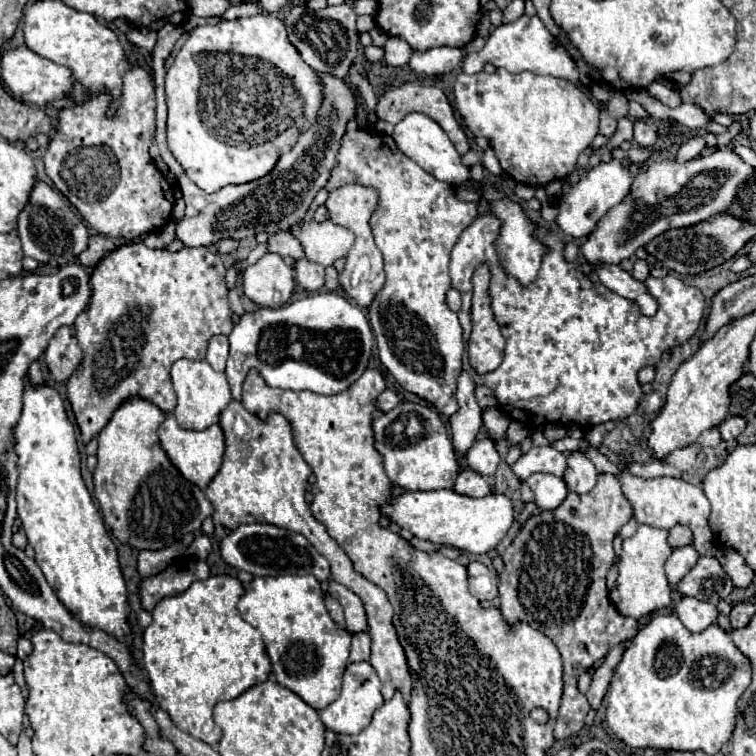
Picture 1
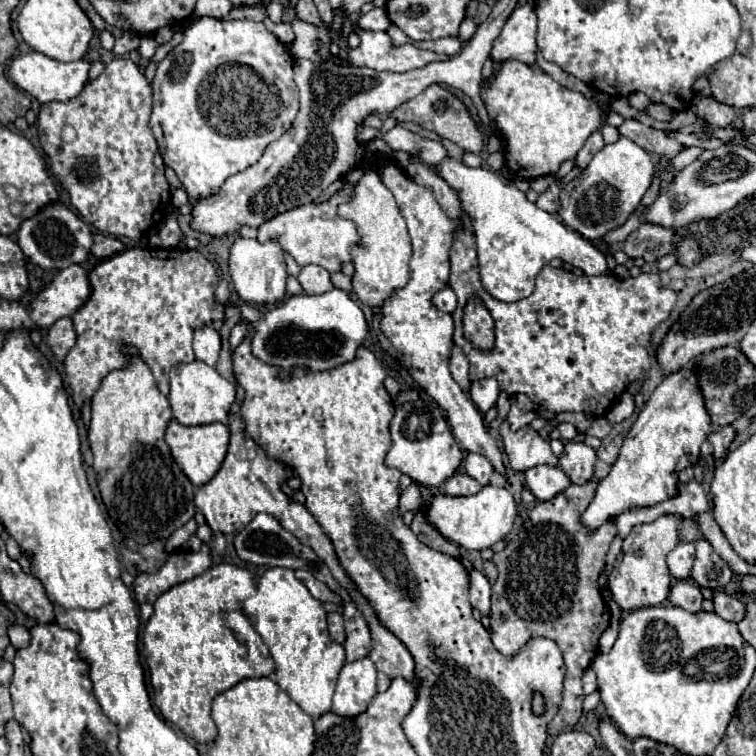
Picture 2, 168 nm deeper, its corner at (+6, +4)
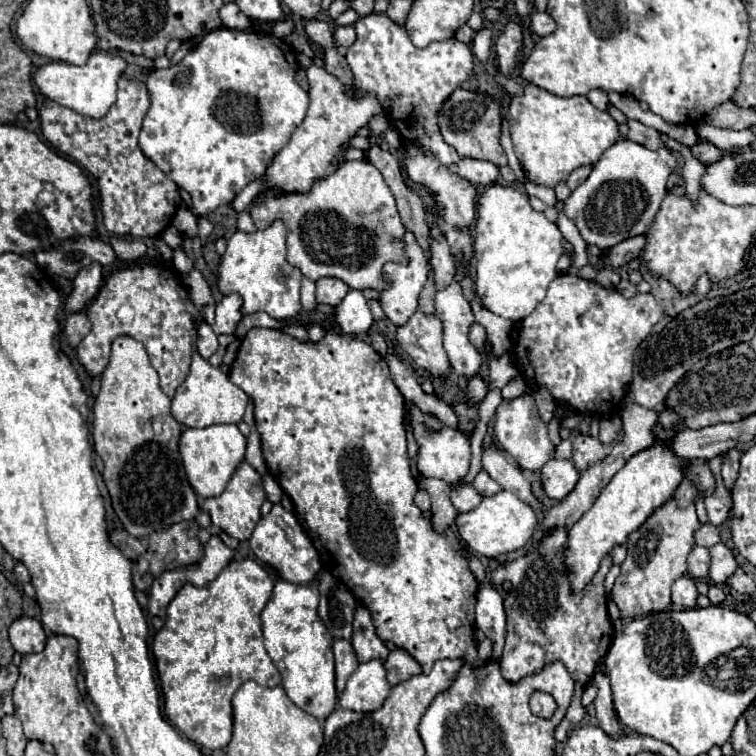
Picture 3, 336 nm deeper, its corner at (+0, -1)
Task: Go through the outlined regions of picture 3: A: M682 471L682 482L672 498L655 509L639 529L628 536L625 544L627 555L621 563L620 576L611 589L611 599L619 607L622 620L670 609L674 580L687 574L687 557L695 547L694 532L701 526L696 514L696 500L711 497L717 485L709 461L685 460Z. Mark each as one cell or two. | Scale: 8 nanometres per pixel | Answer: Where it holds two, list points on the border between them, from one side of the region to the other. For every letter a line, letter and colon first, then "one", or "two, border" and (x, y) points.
A: one

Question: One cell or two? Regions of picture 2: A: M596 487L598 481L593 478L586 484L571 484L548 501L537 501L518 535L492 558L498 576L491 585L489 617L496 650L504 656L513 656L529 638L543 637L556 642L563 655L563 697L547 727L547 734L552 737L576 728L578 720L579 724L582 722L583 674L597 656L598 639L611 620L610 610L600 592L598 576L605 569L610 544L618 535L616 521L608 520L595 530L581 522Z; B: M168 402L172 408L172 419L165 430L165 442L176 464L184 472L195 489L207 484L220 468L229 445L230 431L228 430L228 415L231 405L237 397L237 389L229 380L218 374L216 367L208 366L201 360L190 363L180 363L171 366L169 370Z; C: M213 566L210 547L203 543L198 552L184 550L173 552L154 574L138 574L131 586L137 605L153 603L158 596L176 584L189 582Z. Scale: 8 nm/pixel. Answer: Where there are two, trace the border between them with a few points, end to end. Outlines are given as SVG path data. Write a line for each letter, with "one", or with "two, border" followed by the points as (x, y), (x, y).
A: one
B: two, border (172, 417), (186, 425), (199, 425), (212, 421), (221, 421), (226, 425)
C: one

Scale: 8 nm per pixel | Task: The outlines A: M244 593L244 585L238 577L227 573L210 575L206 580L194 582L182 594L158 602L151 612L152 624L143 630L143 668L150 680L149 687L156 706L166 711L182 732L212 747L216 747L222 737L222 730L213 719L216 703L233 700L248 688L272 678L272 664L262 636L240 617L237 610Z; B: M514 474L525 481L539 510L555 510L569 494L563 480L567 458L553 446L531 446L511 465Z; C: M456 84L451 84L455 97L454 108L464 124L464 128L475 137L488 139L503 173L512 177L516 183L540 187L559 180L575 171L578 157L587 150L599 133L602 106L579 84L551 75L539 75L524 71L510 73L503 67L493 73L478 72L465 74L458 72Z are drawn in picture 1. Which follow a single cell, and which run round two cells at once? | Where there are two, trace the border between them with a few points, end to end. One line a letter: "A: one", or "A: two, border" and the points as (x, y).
A: one
B: two, border (562, 477), (553, 473), (535, 472), (524, 480)
C: one

